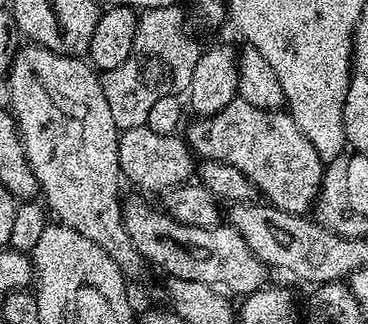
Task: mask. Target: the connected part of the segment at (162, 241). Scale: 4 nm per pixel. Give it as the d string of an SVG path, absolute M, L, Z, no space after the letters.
M125 201L123 208L124 226L134 248L138 248L145 263L152 265L153 262L161 266L165 275L204 282L213 288L221 286L225 291L233 290L239 296L250 295L269 281L269 267L258 260L254 252L250 252L250 244L246 244L246 240L242 240L242 236L230 224L221 224L212 230L187 226L165 214L163 209L156 207L155 210L144 202Z

